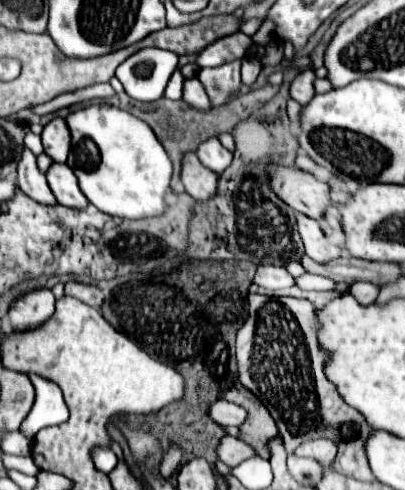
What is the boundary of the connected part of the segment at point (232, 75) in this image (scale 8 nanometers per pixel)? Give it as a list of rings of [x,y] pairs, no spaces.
[[[231,61],[221,67],[199,71],[197,77],[207,91],[211,105],[223,105],[231,99],[231,95],[235,91],[239,91],[239,87],[241,87],[239,69],[241,69],[241,61]]]

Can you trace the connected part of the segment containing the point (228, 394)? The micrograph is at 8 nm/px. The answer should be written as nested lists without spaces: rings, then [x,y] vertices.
[[[241,383],[233,385],[233,389],[227,389],[223,393],[223,399],[241,405],[247,411],[245,423],[239,425],[239,437],[241,437],[241,441],[251,445],[259,457],[269,459],[269,447],[267,447],[269,439],[277,437],[279,431],[277,431],[273,417],[265,409],[265,405]]]

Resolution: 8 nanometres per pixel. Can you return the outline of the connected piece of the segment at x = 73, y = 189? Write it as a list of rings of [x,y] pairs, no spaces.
[[[53,163],[47,169],[47,183],[49,183],[53,195],[57,197],[59,205],[75,207],[75,209],[83,209],[87,205],[87,199],[77,185],[77,177],[65,163],[61,163],[61,165]]]

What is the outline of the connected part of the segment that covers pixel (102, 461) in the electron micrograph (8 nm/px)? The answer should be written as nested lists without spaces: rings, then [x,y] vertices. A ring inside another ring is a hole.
[[[97,449],[97,451],[93,451],[93,463],[99,471],[111,473],[113,467],[117,465],[117,457],[111,449]]]

